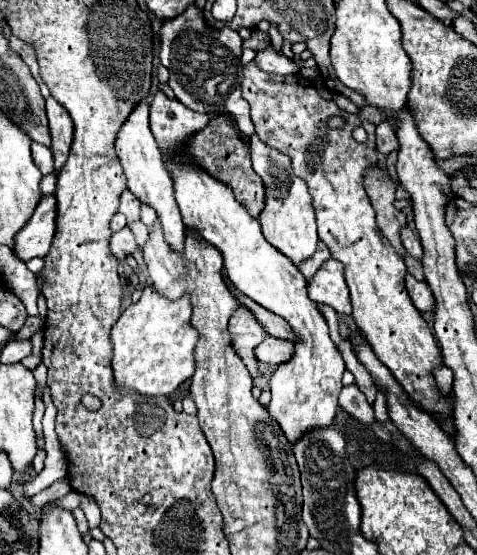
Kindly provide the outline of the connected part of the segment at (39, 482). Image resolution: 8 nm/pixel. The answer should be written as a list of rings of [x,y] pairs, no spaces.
[[[46,384],[44,388],[44,442],[46,442],[46,456],[44,469],[31,481],[23,485],[24,497],[32,497],[42,490],[48,488],[52,482],[64,478],[68,472],[68,460],[64,452],[60,452],[60,440],[54,430],[54,418],[56,418],[56,406],[52,404],[50,388]]]

